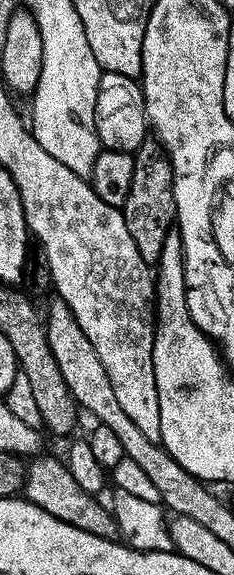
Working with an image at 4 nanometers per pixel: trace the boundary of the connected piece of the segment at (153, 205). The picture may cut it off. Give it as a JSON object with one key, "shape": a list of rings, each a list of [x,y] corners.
{"shape":[[[158,140],[144,141],[133,156],[135,159],[133,187],[129,187],[129,199],[125,199],[123,204],[123,218],[125,227],[129,227],[129,236],[133,239],[133,243],[137,243],[137,252],[141,254],[141,259],[145,259],[147,265],[155,267],[161,259],[161,247],[165,247],[165,239],[176,224],[173,199],[175,176],[170,161],[161,155]]]}

